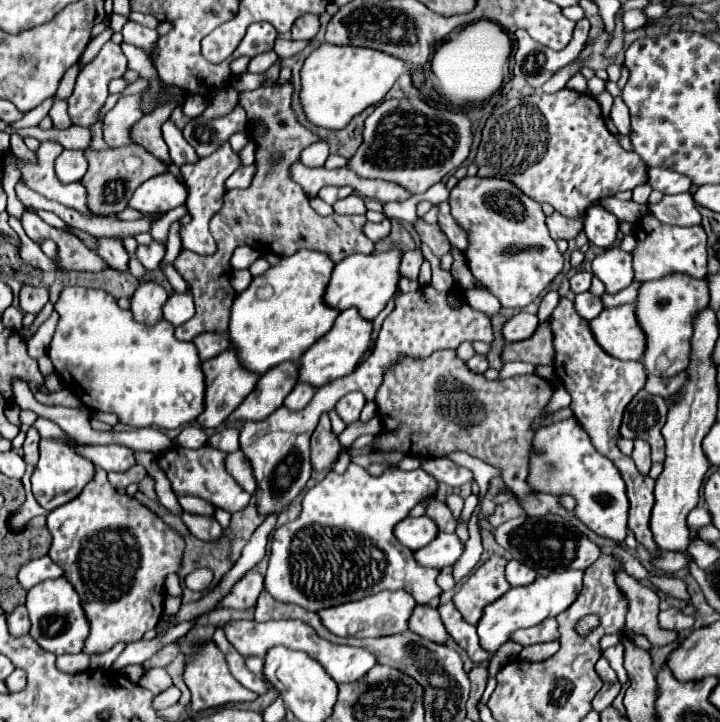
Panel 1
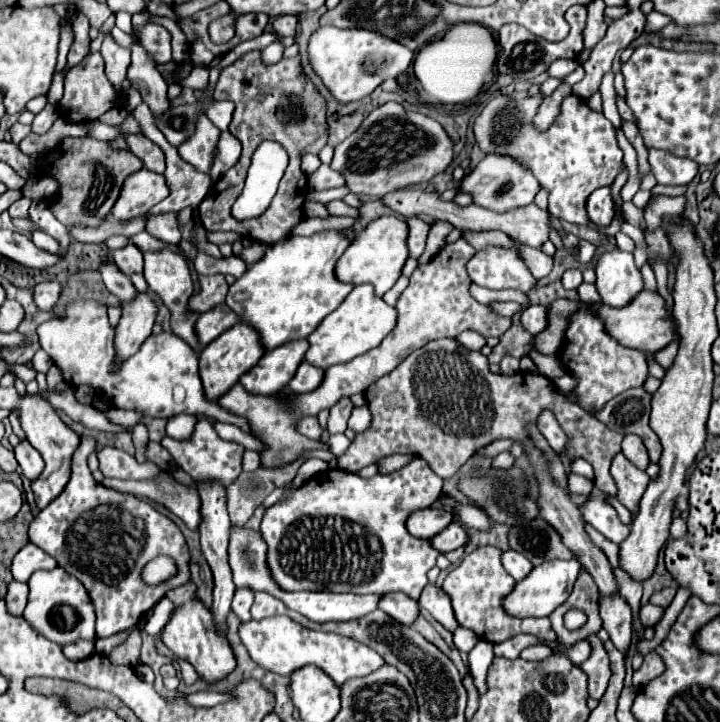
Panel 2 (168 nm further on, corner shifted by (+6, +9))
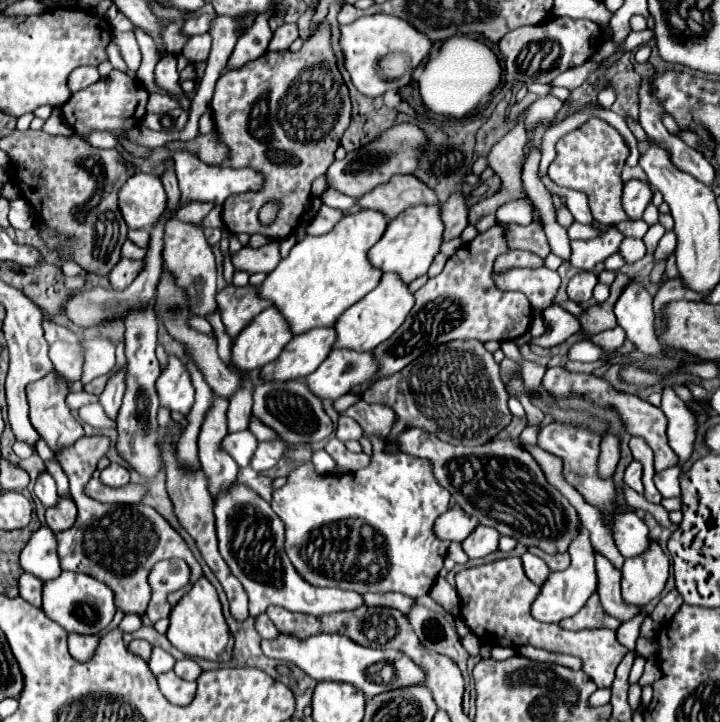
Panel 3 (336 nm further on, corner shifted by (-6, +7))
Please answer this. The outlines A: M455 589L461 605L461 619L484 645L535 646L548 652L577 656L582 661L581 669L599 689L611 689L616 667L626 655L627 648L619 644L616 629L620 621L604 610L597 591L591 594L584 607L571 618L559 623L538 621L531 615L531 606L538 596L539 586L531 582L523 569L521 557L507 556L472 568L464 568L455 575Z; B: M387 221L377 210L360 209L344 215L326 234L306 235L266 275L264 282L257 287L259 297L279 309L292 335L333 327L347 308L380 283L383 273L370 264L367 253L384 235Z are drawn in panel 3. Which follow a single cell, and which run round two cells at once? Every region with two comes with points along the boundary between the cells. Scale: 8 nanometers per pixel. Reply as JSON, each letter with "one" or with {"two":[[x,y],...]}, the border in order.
{"A":{"two":[[558,625],[570,630],[605,627],[615,631]]},"B":"one"}

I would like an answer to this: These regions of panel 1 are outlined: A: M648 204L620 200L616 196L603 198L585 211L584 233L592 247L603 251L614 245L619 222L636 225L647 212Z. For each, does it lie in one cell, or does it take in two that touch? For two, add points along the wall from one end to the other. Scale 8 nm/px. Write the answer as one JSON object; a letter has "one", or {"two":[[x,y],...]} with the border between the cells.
{"A":{"two":[[597,204],[611,212],[619,221]]}}

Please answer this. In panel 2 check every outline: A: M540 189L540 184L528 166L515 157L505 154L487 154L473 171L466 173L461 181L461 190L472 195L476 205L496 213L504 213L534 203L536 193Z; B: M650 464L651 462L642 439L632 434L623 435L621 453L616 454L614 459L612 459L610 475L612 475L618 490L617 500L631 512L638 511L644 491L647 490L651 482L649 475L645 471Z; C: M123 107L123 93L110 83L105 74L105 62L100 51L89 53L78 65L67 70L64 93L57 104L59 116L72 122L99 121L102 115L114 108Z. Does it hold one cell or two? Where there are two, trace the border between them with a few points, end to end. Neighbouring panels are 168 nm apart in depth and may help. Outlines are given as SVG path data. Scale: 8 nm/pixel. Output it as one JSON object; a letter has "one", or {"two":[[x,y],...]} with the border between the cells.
{"A":"one","B":{"two":[[621,453],[633,463],[644,471]]},"C":"one"}

